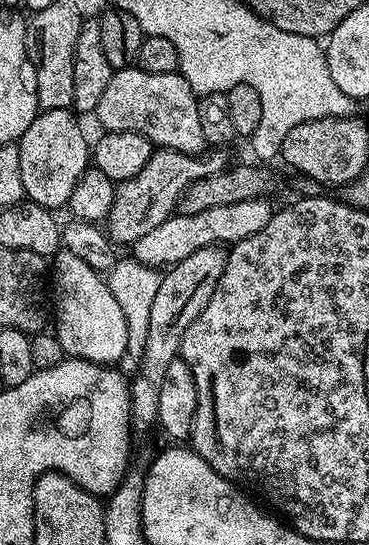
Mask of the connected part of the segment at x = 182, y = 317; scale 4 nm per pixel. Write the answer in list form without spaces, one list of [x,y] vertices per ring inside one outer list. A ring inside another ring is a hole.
[[[222,245],[201,247],[193,255],[181,259],[181,263],[170,266],[158,278],[155,285],[156,295],[149,307],[148,323],[145,328],[147,338],[143,341],[143,358],[139,361],[139,374],[135,382],[130,382],[131,391],[131,423],[136,434],[147,433],[158,422],[157,398],[161,396],[161,379],[165,379],[165,371],[169,363],[180,356],[179,348],[183,342],[185,331],[189,331],[189,323],[205,311],[205,303],[213,299],[213,291],[225,271],[228,250]]]

